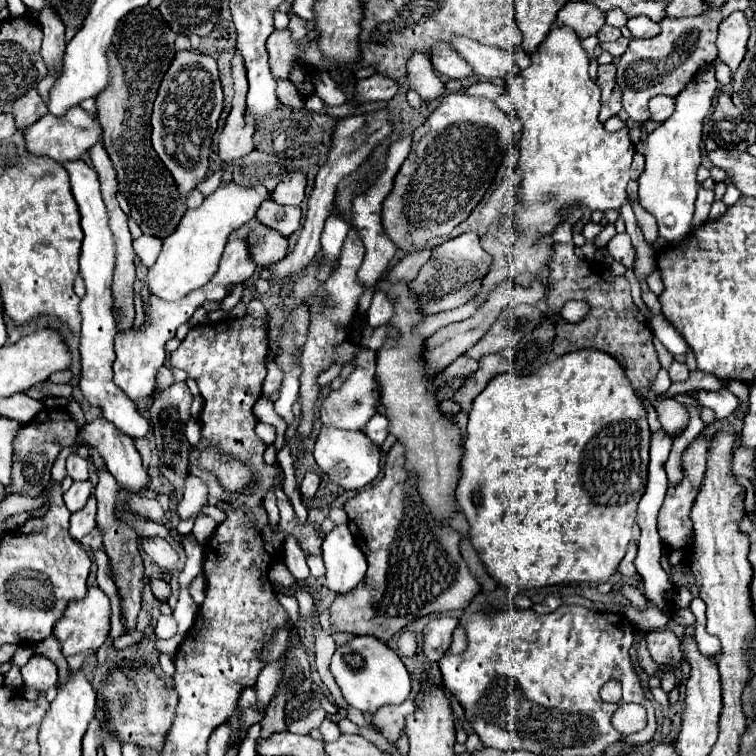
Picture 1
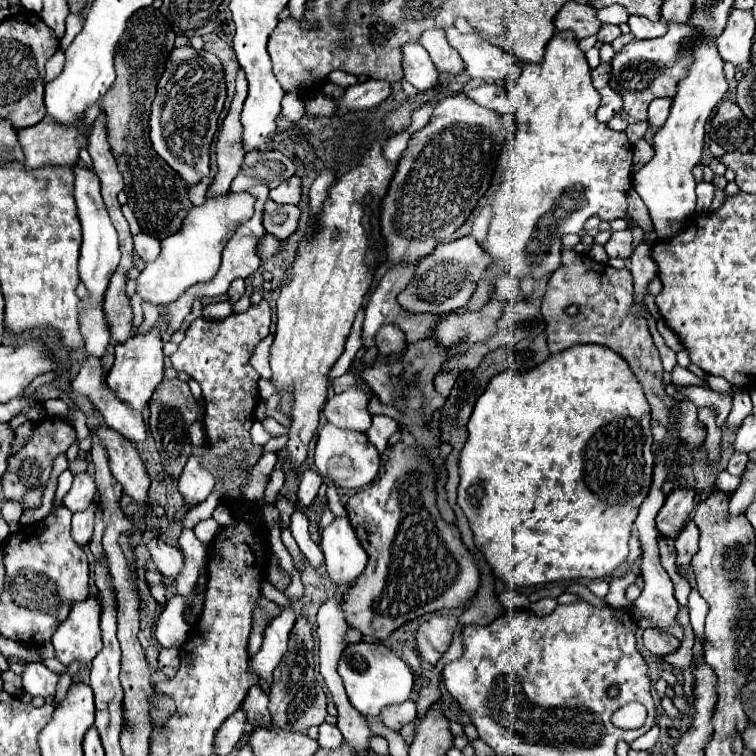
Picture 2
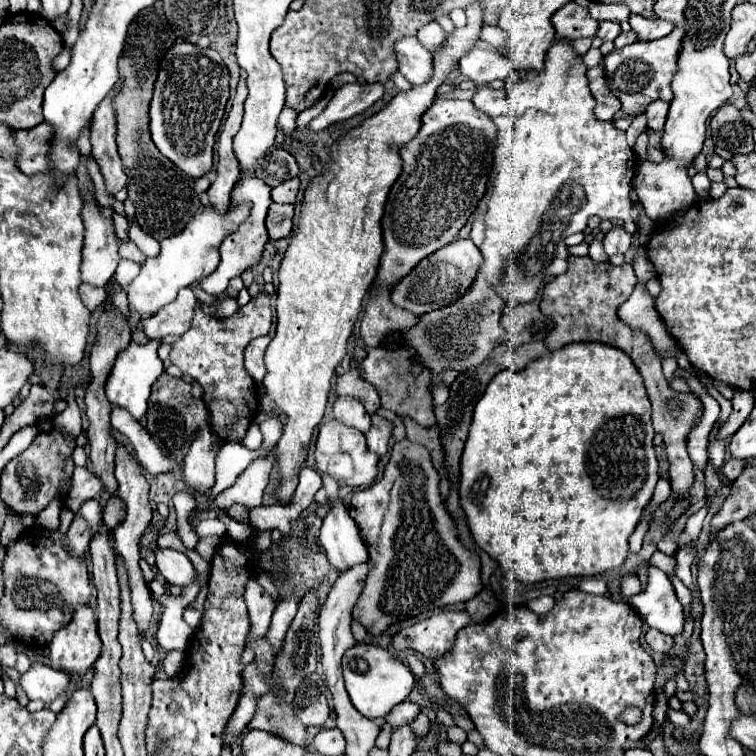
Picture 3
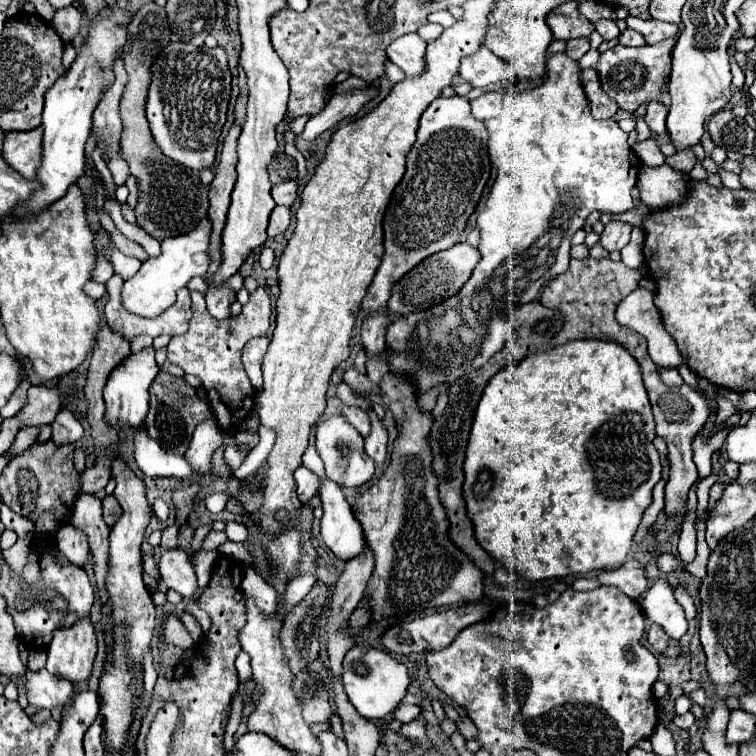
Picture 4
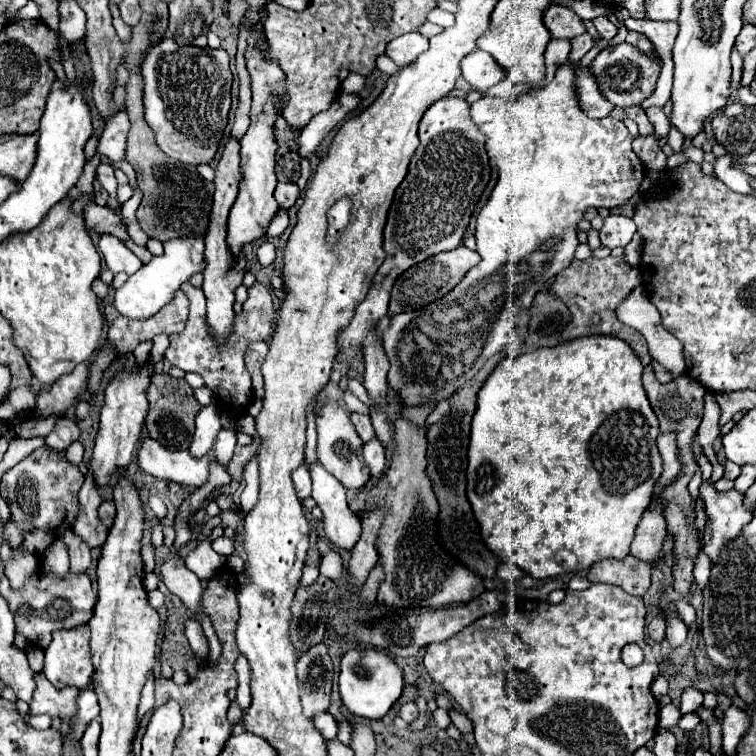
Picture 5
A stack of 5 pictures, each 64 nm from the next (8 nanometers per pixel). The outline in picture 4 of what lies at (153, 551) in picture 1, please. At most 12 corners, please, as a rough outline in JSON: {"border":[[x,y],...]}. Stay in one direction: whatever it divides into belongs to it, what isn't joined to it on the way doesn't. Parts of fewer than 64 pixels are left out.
{"border":[[164,550],[158,560],[162,582],[186,600],[196,596],[190,556]]}

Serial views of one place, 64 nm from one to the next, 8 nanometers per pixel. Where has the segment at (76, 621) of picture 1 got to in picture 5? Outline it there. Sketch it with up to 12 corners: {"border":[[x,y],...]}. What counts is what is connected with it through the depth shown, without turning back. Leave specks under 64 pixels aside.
{"border":[[88,624],[52,634],[42,672],[84,690],[94,672]]}

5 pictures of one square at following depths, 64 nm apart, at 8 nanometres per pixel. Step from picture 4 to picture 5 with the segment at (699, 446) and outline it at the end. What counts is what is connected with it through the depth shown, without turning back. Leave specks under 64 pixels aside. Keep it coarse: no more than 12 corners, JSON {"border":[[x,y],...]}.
{"border":[[702,454],[700,496],[706,506],[704,552],[720,548],[752,520],[744,494],[714,490],[712,464]]}

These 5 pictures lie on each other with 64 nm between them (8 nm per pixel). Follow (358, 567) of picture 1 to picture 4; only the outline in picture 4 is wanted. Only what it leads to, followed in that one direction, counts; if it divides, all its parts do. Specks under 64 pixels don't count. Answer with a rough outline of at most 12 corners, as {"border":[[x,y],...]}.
{"border":[[320,486],[324,546],[342,562],[364,552],[364,534],[342,488]]}

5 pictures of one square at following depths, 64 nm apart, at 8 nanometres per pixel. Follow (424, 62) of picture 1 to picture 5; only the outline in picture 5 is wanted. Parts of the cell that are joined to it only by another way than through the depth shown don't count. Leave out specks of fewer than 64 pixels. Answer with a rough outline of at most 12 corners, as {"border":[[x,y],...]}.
{"border":[[420,32],[402,34],[386,46],[386,54],[400,66],[410,66],[428,50]]}

